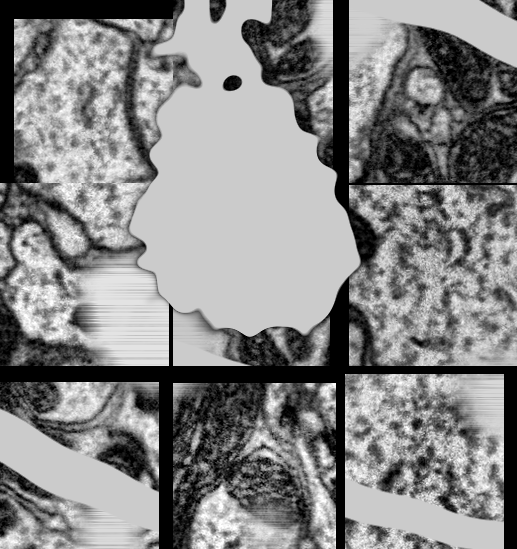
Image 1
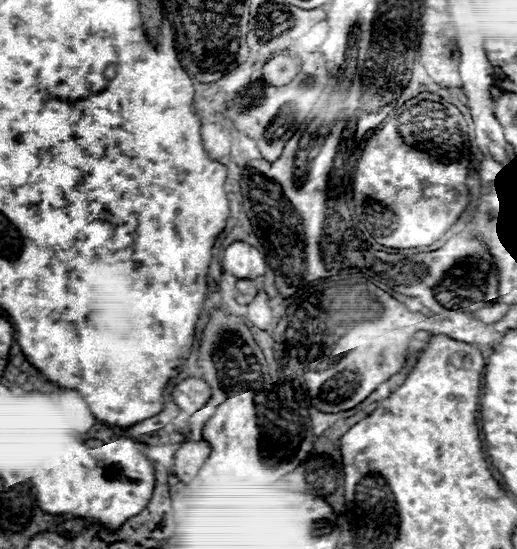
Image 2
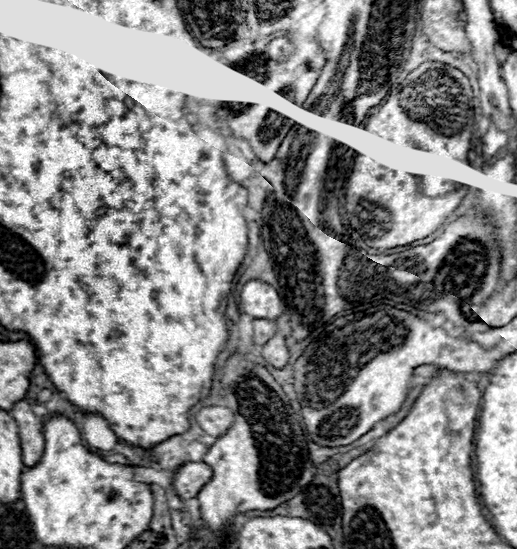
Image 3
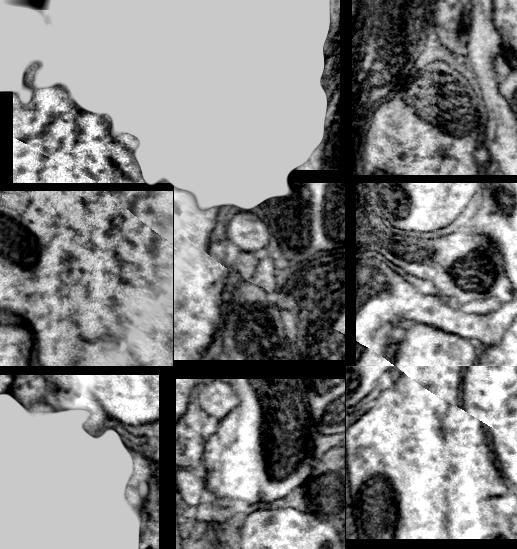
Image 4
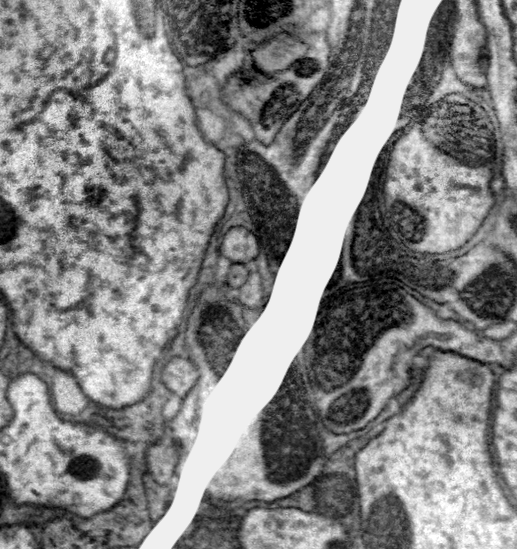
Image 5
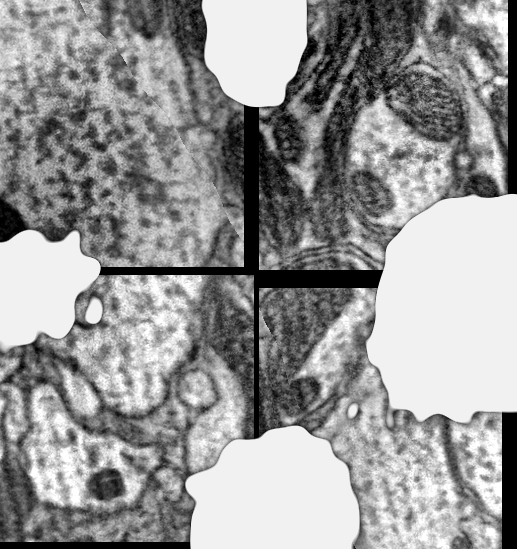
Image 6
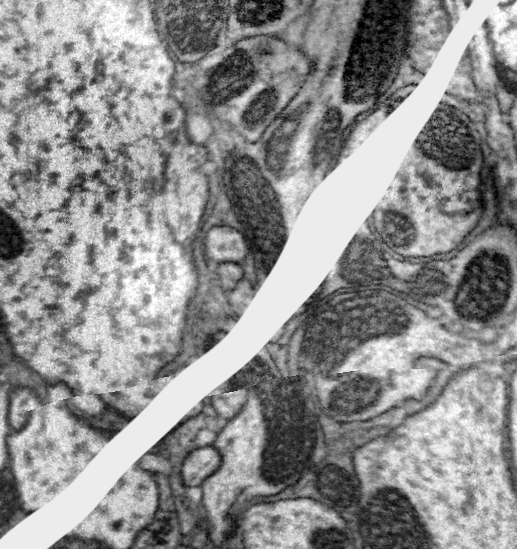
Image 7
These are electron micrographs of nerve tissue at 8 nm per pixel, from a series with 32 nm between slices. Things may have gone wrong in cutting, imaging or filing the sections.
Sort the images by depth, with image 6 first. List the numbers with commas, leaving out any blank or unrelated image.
6, 1, 4, 5, 2, 3, 7

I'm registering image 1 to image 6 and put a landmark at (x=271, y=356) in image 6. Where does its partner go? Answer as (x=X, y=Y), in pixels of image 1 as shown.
(x=449, y=161)

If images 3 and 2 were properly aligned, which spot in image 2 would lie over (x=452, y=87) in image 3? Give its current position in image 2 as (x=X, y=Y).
(x=448, y=122)

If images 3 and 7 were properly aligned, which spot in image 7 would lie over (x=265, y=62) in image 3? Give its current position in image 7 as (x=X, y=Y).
(x=249, y=64)

